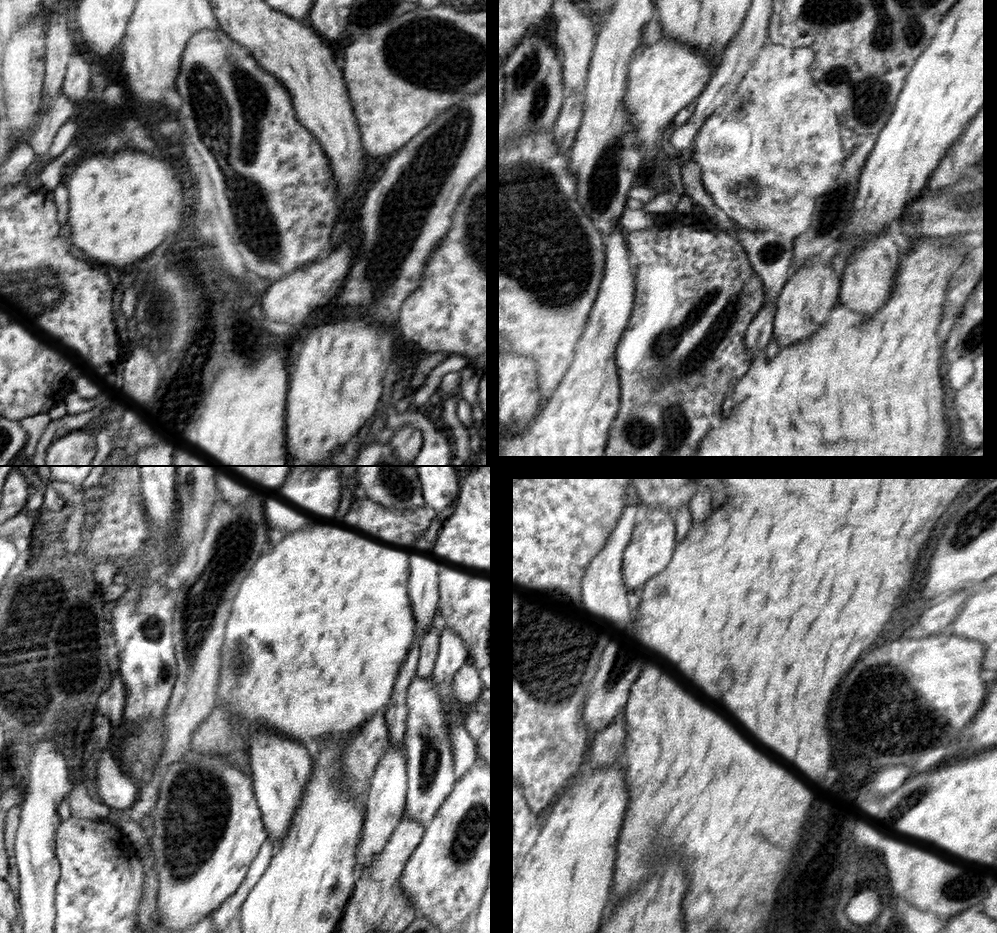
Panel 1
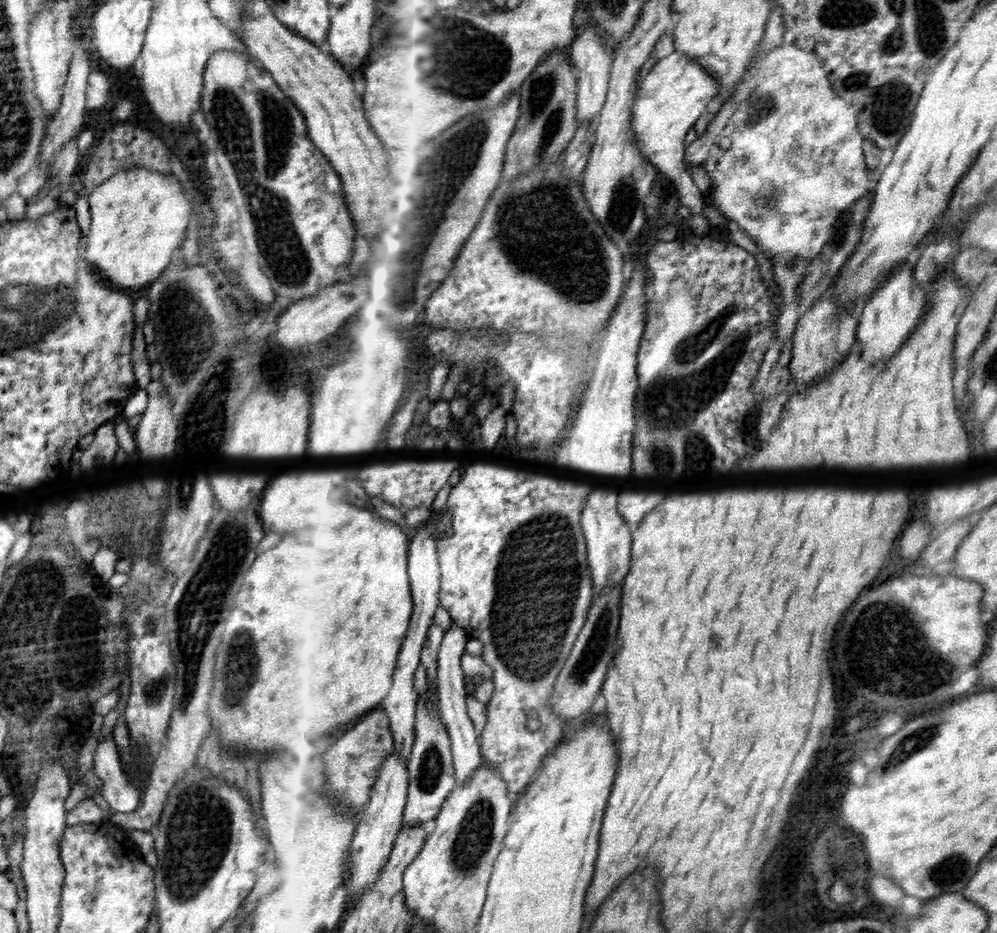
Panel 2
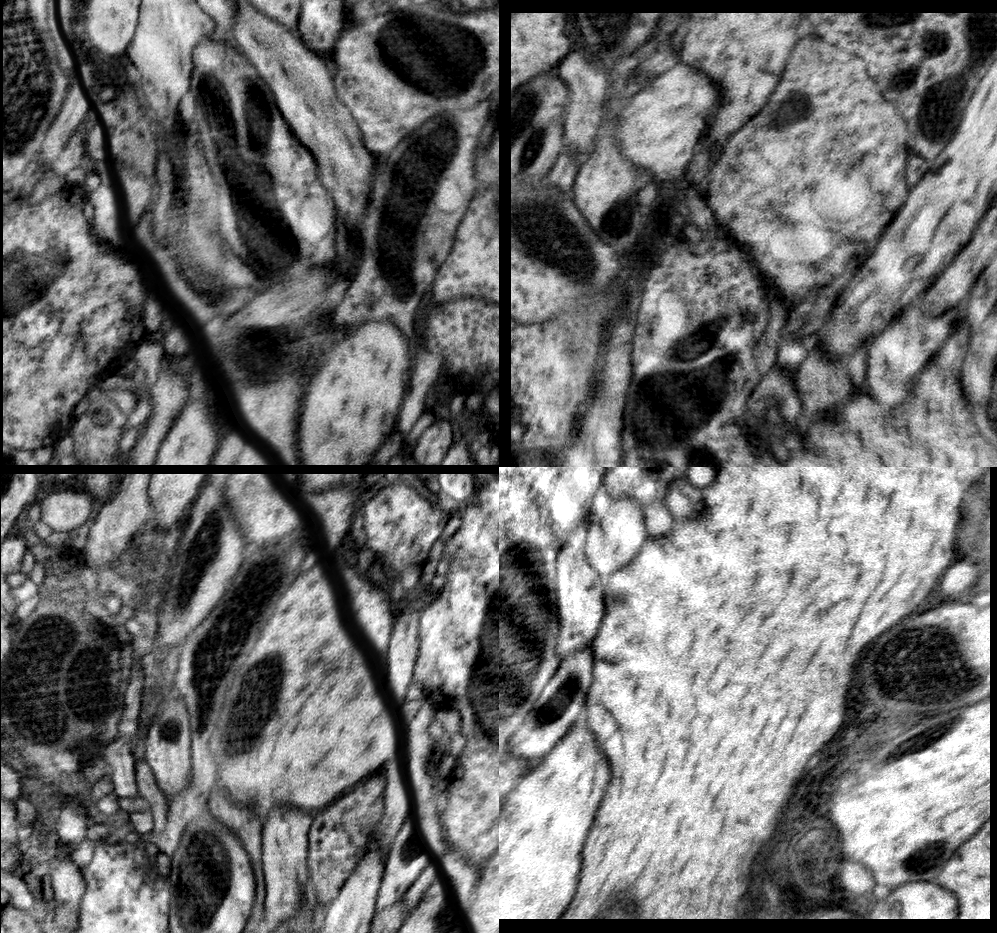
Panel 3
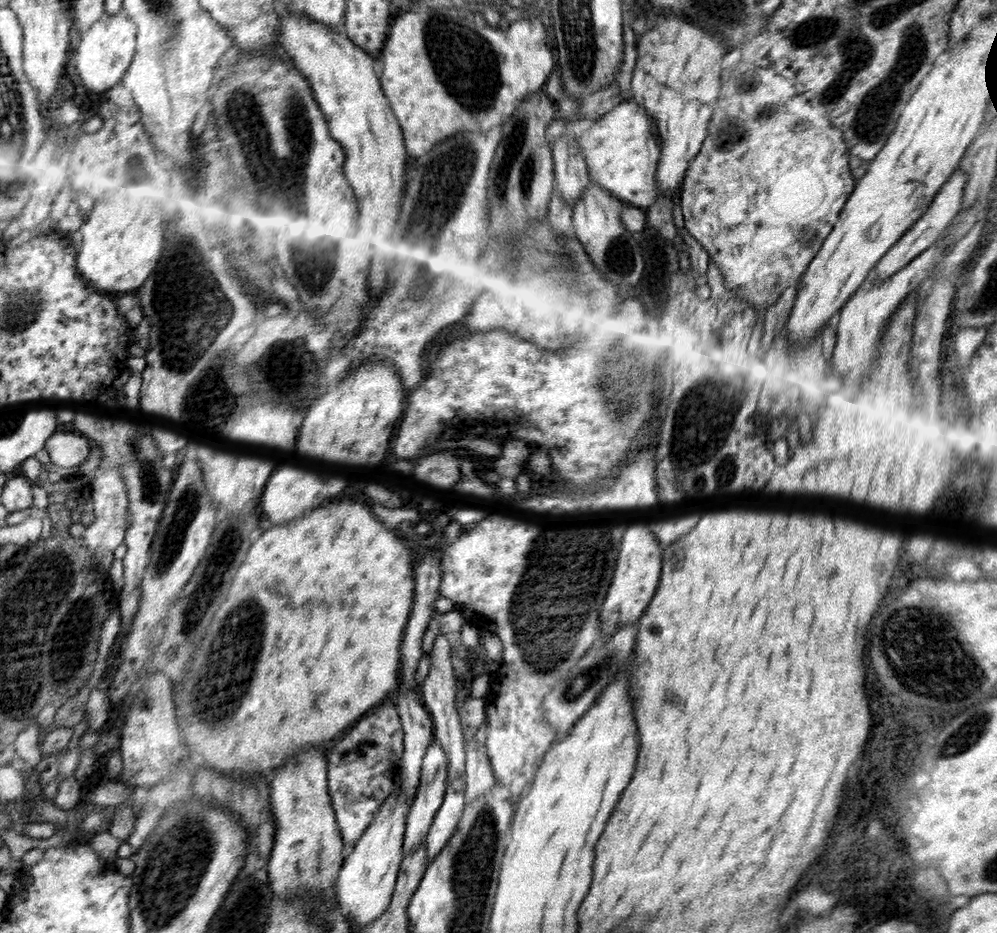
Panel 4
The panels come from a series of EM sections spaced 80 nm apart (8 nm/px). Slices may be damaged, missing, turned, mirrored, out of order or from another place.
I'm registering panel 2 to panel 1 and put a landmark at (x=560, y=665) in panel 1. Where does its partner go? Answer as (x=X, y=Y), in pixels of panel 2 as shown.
(x=536, y=640)

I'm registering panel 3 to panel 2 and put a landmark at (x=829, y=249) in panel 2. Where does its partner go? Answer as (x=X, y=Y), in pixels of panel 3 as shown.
(x=843, y=263)

